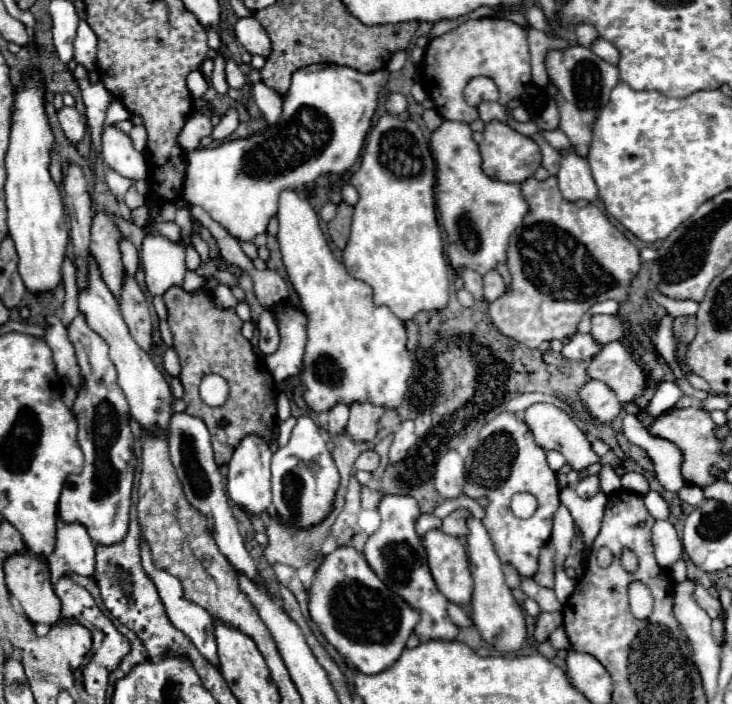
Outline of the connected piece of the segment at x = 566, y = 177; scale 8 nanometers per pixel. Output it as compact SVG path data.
M568 148L566 152L562 152L560 172L556 178L558 178L562 196L570 202L576 202L580 198L592 202L598 196L598 188L590 174L588 160L584 156L576 154L574 148Z

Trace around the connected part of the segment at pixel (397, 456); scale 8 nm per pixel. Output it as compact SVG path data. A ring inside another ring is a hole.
M404 420L398 430L394 432L394 440L390 446L390 462L398 462L406 456L406 452L414 446L416 442L416 434L414 434L414 422L412 420Z

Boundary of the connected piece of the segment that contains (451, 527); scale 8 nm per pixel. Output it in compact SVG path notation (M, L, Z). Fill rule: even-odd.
M454 510L452 514L448 514L442 520L440 530L444 534L450 534L450 536L466 536L468 534L468 528L466 528L466 518L468 516L470 516L468 510Z

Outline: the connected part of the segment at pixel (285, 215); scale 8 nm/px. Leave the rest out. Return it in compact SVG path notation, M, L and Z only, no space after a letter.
M282 190L276 216L280 222L276 238L280 244L282 260L288 278L300 296L302 310L308 316L308 344L300 372L300 380L306 386L306 404L316 412L328 412L336 402L370 402L384 408L396 408L402 402L414 366L414 352L406 350L404 322L386 306L376 306L372 300L372 288L364 282L358 282L356 278L350 278L350 274L344 270L344 264L334 258L322 234L318 214L306 196L296 190Z

